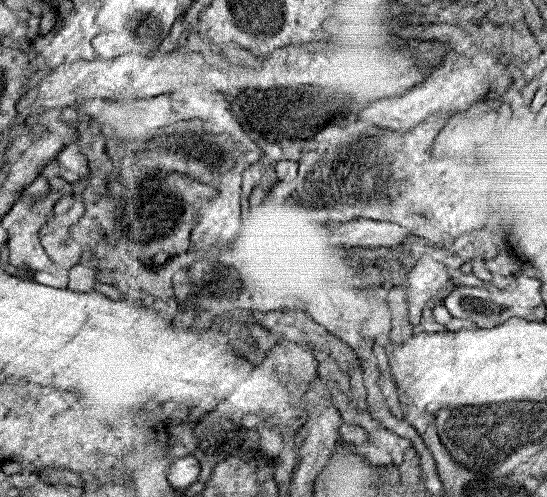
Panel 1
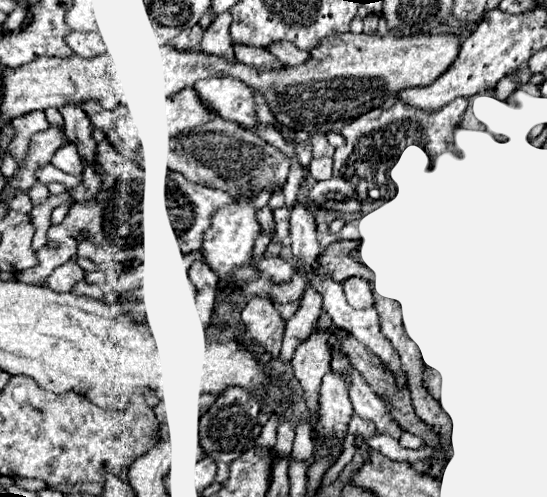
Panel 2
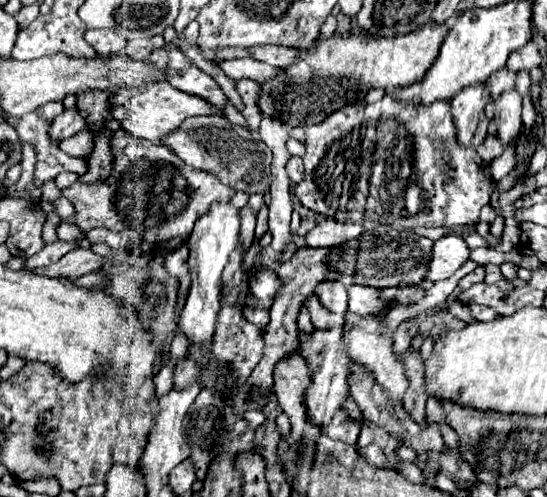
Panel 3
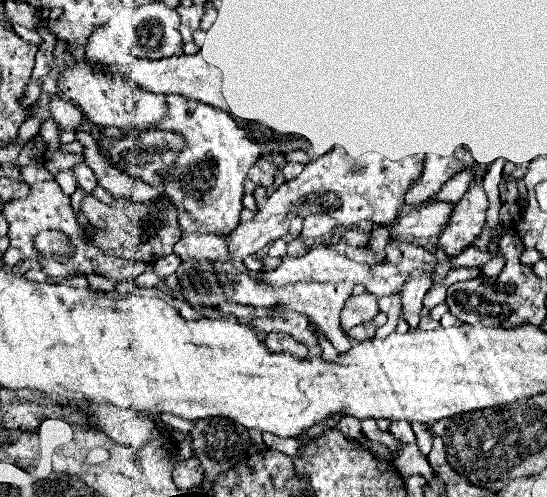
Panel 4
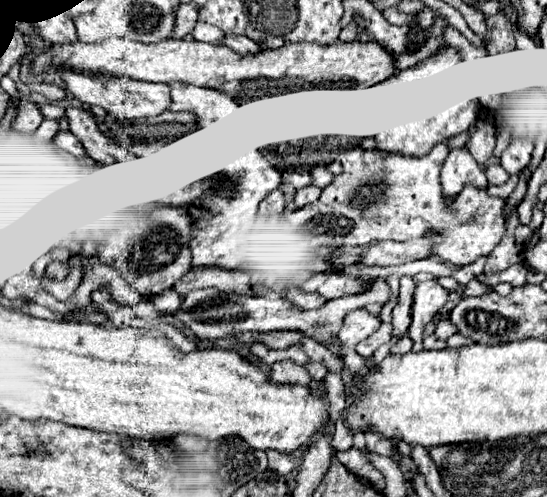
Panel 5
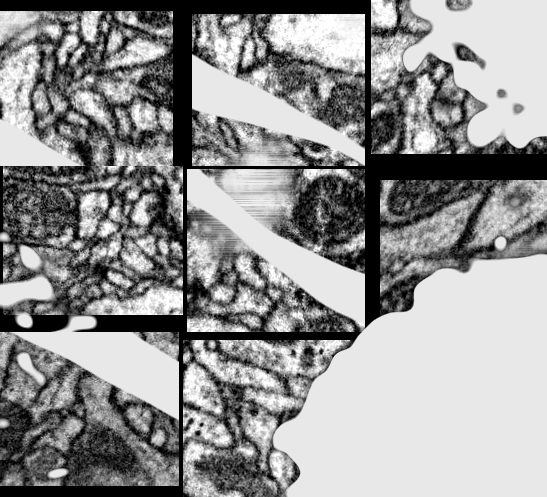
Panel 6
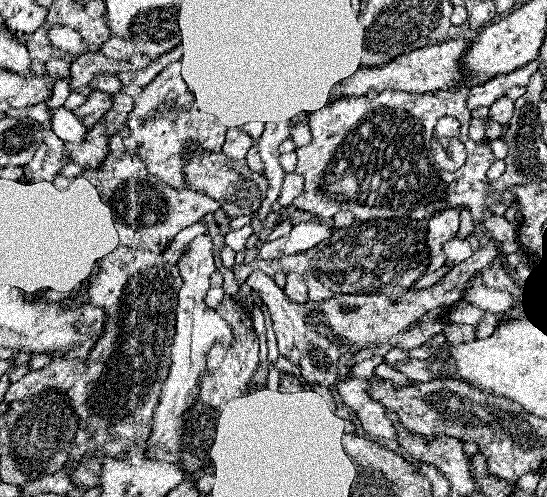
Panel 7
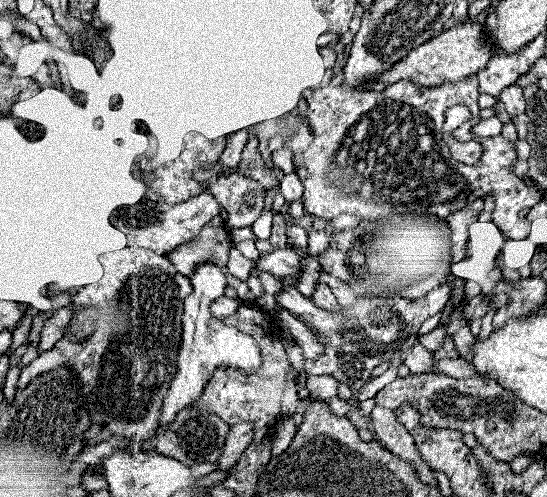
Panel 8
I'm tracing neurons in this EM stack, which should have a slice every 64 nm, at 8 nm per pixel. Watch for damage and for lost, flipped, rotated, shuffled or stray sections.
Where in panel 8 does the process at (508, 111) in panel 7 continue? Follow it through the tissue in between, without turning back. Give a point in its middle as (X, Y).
(513, 100)

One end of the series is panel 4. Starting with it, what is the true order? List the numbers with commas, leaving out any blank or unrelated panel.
4, 5, 1, 2, 3, 6, 7, 8

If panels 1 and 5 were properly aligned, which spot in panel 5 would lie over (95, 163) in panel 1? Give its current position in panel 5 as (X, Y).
(90, 142)

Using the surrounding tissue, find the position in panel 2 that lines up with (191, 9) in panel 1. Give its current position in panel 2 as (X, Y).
(221, 2)

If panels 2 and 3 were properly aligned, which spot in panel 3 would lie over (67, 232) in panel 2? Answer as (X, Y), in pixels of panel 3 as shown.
(78, 220)

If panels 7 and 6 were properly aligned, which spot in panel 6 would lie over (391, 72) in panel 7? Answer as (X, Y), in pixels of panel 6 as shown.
(418, 236)

